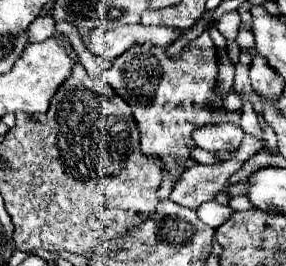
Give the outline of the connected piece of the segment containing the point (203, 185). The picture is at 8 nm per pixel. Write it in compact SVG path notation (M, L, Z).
M245 134L239 152L235 152L235 156L230 160L217 164L217 166L195 164L195 166L187 168L183 172L183 176L177 180L177 184L171 192L171 200L175 204L191 208L191 210L195 210L199 204L203 204L207 200L213 200L227 186L229 176L237 172L247 158L251 158L263 146L265 146L265 142Z

